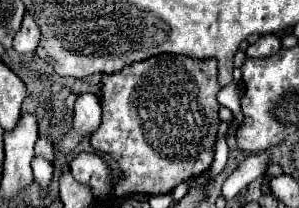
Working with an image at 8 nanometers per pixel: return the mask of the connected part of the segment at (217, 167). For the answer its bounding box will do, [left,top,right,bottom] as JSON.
[207,138,227,178]

